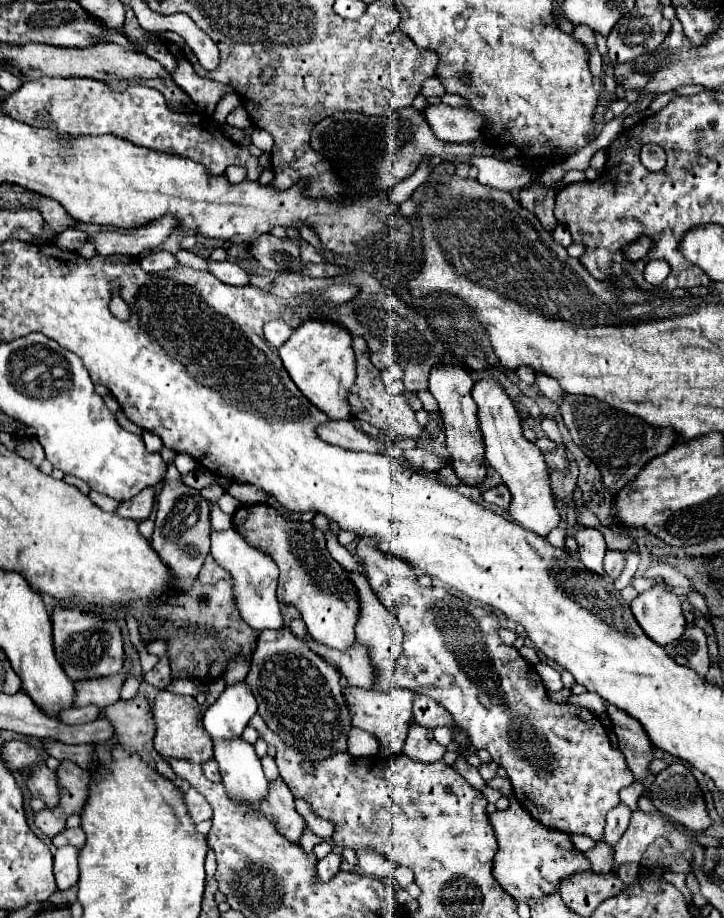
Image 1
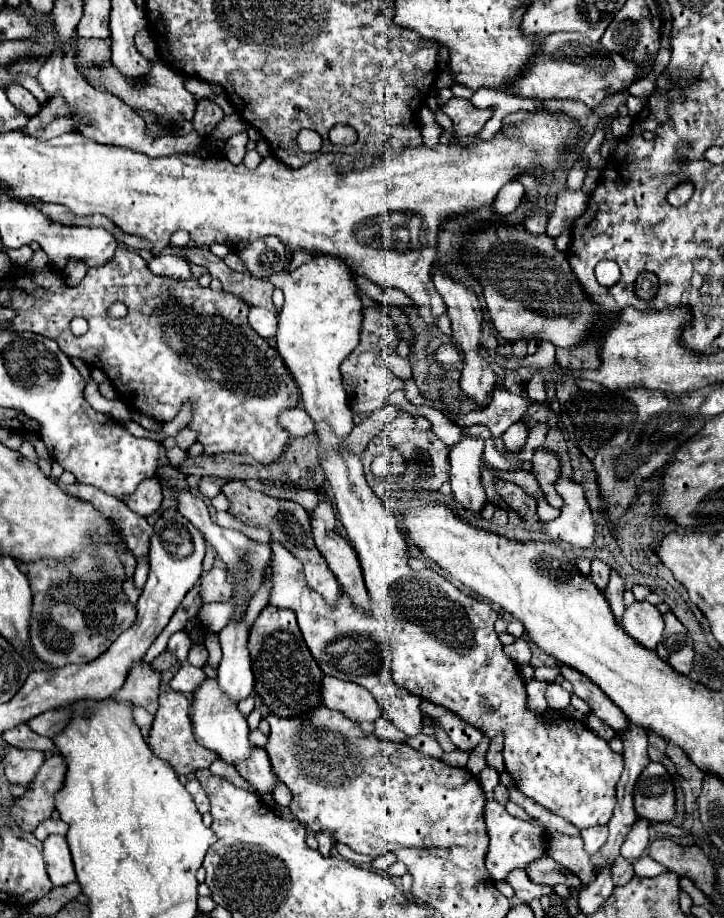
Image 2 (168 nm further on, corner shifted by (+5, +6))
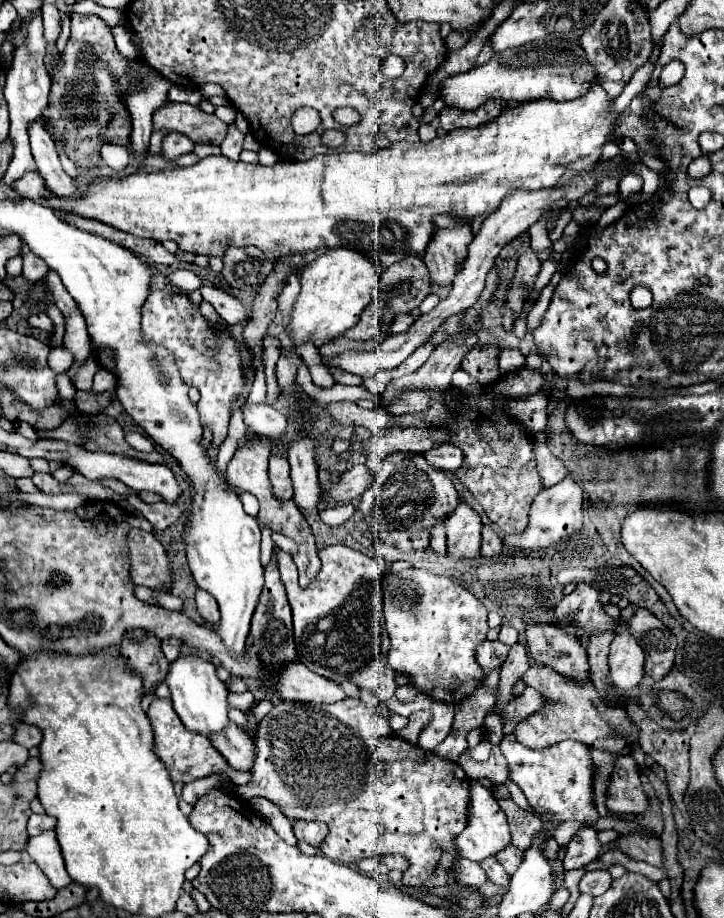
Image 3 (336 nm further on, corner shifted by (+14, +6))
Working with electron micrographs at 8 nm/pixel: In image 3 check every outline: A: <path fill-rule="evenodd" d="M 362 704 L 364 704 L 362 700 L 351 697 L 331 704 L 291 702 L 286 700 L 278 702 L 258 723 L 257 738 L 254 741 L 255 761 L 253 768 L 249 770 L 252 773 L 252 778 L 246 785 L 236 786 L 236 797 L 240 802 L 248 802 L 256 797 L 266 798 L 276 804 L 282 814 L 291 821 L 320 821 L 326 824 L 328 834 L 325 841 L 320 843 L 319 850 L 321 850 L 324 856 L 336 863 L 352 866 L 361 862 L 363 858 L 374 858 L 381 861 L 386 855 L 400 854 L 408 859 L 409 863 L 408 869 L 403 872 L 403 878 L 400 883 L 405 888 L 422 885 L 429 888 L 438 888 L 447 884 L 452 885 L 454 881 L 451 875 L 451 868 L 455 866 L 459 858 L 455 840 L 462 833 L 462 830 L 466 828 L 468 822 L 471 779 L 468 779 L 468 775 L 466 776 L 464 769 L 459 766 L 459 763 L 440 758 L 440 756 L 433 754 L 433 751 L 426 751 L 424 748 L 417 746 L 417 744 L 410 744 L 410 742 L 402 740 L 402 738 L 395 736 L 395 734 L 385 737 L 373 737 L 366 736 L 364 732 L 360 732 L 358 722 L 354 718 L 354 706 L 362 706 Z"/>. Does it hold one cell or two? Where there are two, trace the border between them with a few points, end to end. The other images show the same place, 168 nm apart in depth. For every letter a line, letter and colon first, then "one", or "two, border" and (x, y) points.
A: one

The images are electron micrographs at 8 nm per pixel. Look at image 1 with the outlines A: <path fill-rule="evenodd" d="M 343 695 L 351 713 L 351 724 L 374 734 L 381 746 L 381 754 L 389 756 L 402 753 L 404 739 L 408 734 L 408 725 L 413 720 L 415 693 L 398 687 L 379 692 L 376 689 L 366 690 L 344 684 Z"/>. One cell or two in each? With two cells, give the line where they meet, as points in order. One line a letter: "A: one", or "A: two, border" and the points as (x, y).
A: one

